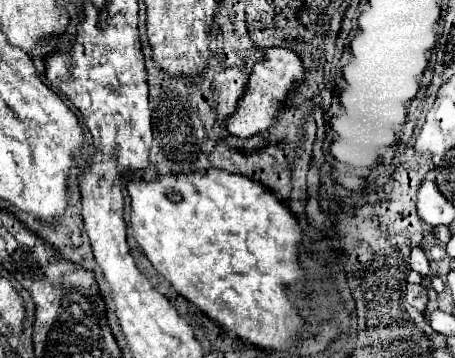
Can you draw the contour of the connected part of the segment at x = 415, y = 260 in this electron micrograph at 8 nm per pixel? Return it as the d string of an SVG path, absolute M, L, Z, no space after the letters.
M412 248L410 268L416 270L420 276L426 276L428 274L428 258L426 258L426 254L424 254L422 248Z

